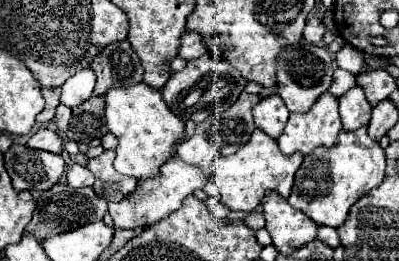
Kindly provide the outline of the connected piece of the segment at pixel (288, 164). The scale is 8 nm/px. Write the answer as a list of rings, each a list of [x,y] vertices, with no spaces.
[[[255,129],[251,139],[241,147],[241,151],[213,161],[213,165],[211,165],[213,177],[211,179],[219,187],[221,201],[227,207],[231,207],[235,211],[253,211],[253,209],[257,209],[265,191],[269,191],[269,189],[281,193],[283,197],[287,197],[291,193],[293,175],[299,169],[301,161],[303,161],[301,153],[283,155],[275,139],[271,139],[261,129]]]

